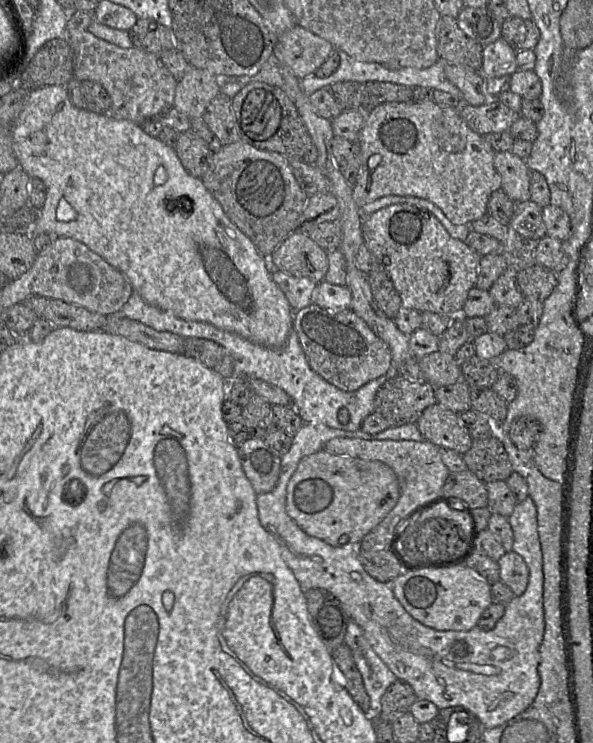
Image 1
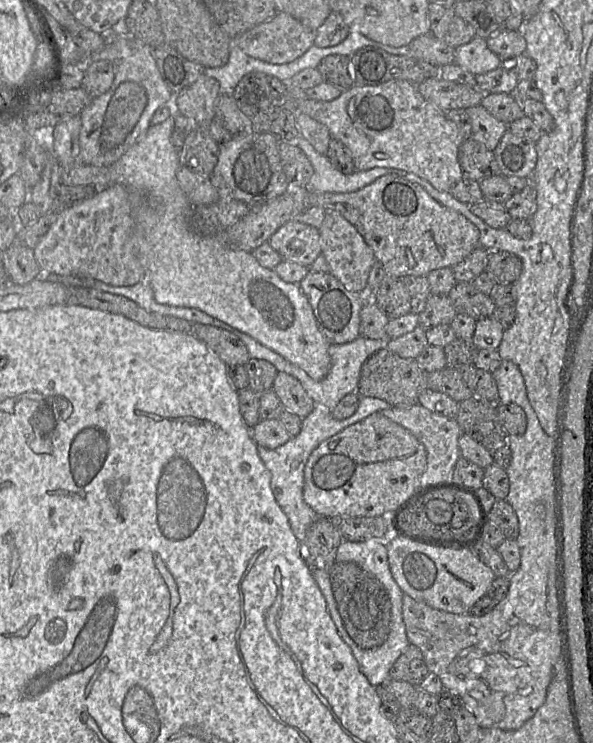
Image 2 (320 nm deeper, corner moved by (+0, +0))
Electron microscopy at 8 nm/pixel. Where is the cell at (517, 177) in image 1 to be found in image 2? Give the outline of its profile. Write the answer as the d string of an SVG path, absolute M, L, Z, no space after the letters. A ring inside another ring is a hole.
M481 105L468 108L466 112L472 125L472 138L494 151L509 130L508 125L497 120Z

